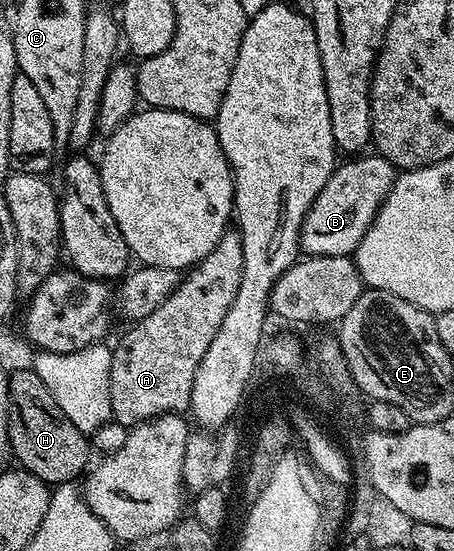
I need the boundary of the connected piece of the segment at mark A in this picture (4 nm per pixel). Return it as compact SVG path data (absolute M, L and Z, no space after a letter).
M229 230L223 238L198 263L187 269L180 284L162 302L156 310L146 318L135 321L132 328L112 348L110 366L110 404L112 417L119 424L135 427L144 420L168 412L177 414L189 409L190 394L193 392L194 375L198 366L210 350L210 342L214 342L214 334L218 334L218 326L222 326L222 318L226 318L226 310L234 303L238 294L238 286L242 282L242 238L239 231Z

